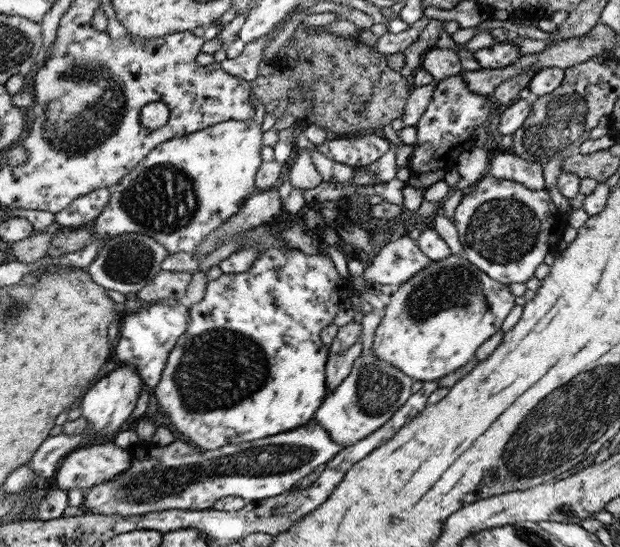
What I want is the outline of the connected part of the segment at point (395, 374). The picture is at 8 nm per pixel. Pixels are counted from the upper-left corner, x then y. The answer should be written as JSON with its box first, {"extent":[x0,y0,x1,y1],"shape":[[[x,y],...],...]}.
{"extent":[315,348,414,447],"shape":[[[372,348],[360,355],[350,374],[327,393],[315,413],[315,420],[337,444],[349,447],[380,429],[409,400],[414,380],[388,361],[379,363]]]}

